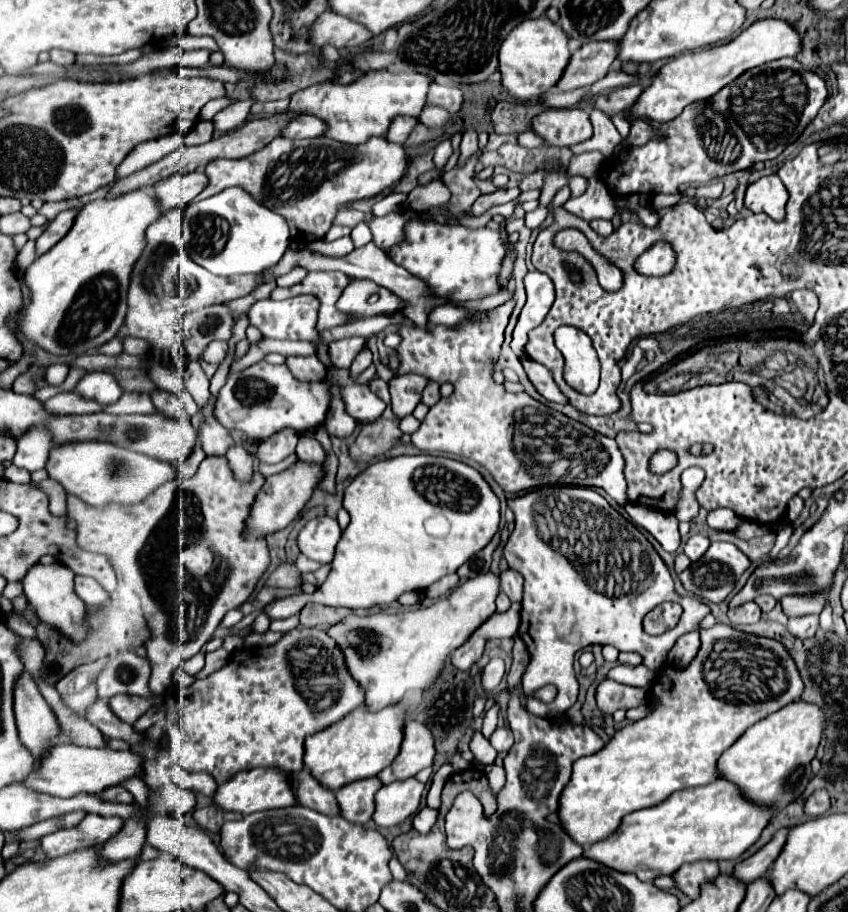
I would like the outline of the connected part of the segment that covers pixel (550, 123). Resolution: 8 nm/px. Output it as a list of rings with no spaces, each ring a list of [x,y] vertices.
[[[550,108],[532,118],[532,130],[544,140],[544,146],[574,146],[592,136],[588,114],[586,108]]]

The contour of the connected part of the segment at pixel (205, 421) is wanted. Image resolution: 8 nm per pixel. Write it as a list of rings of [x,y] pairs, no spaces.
[[[210,396],[206,406],[198,410],[200,438],[202,438],[202,448],[206,456],[224,456],[228,446],[234,444],[234,440],[230,432],[214,418],[214,404],[216,404],[216,396]]]

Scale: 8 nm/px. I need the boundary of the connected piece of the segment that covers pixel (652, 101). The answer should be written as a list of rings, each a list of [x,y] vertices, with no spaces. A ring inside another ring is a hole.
[[[770,18],[758,20],[726,44],[706,48],[702,52],[682,54],[670,60],[668,64],[664,64],[660,72],[654,76],[652,84],[644,88],[640,98],[630,106],[630,114],[626,114],[624,118],[630,124],[640,118],[648,118],[658,124],[670,122],[676,116],[680,116],[688,104],[712,98],[714,94],[718,94],[718,90],[728,86],[732,80],[736,80],[746,70],[778,60],[778,58],[784,58],[784,56],[796,56],[798,52],[800,52],[800,36],[790,24],[782,20],[770,20]]]

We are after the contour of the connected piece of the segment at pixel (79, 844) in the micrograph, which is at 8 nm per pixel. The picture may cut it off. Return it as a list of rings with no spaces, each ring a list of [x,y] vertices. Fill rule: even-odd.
[[[86,814],[86,818],[68,830],[58,830],[54,834],[48,834],[42,838],[42,850],[46,852],[48,858],[58,858],[72,854],[74,850],[96,846],[118,834],[122,828],[122,818],[110,816],[96,816],[96,814]]]

